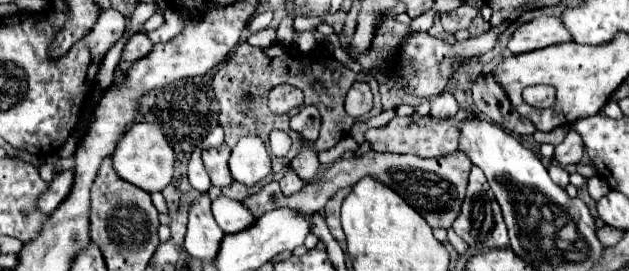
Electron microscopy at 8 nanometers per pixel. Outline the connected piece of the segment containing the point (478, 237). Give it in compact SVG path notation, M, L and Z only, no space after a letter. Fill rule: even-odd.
M479 166L471 168L471 176L469 176L469 184L467 184L467 194L463 198L461 204L461 212L457 216L457 220L453 222L453 230L473 248L477 250L493 250L493 248L503 248L509 244L509 234L507 234L507 226L503 222L503 214L501 214L501 206L497 206L497 200L493 198L493 190L489 188L489 184L485 182L485 174L481 174Z

